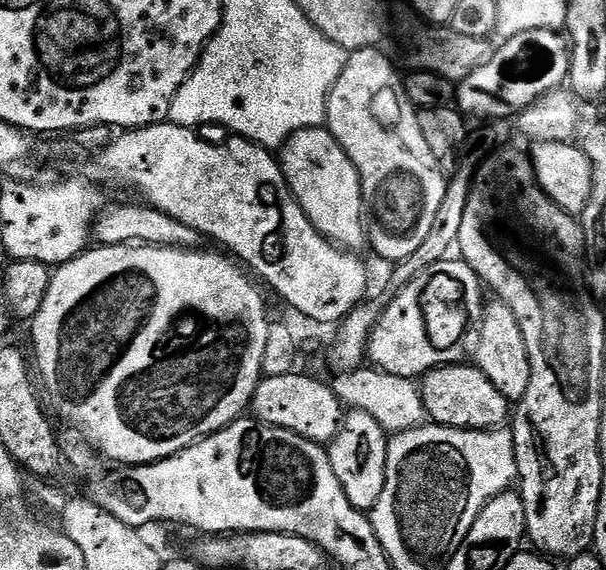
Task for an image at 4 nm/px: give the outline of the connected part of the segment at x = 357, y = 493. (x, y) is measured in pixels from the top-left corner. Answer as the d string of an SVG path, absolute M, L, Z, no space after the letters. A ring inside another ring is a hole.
M358 409L344 414L341 430L328 442L327 452L331 459L331 467L335 471L335 479L339 479L347 499L356 509L372 511L375 507L385 482L388 446L389 437L385 429L379 427L379 423L371 419L371 415Z

